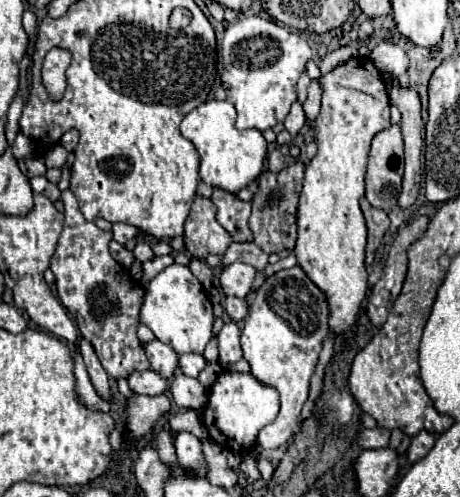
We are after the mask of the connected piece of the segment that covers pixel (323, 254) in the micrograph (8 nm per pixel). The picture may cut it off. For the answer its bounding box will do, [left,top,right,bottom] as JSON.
[296,58,390,338]

